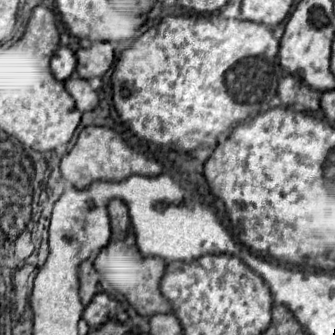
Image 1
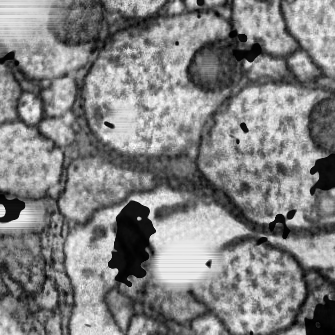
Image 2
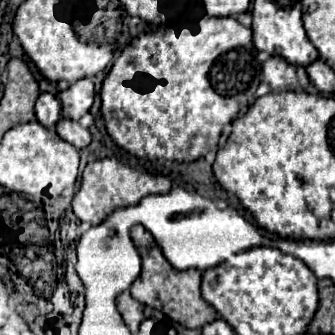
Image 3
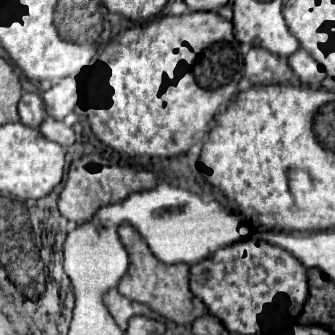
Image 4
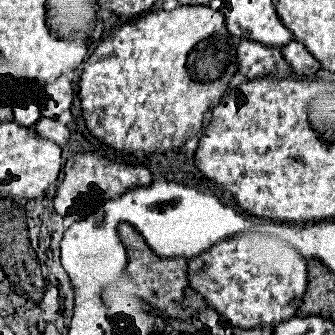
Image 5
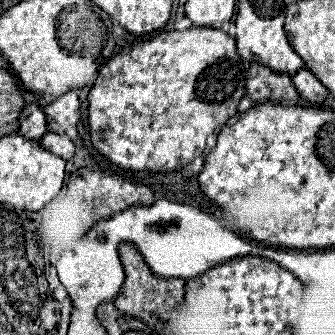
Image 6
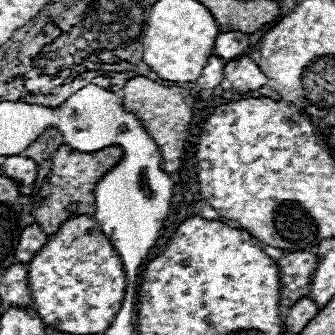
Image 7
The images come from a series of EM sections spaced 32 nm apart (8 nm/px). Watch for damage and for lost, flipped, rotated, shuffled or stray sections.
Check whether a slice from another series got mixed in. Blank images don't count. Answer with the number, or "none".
none

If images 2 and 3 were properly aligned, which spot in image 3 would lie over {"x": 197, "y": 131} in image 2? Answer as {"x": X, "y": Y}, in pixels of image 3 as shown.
{"x": 213, "y": 137}

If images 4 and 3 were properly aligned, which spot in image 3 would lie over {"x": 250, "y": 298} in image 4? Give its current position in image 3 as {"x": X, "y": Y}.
{"x": 261, "y": 305}

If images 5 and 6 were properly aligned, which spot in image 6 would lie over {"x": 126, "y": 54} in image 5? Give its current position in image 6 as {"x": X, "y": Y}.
{"x": 135, "y": 72}

